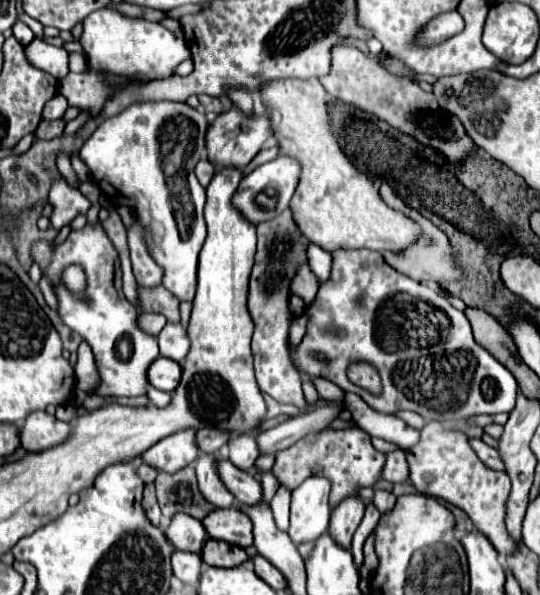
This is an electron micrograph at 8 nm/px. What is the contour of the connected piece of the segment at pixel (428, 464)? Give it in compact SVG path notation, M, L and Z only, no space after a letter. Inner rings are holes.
M429 421L421 429L419 443L405 453L411 471L409 479L419 493L445 499L447 503L463 509L475 529L481 531L501 555L515 555L519 551L519 545L511 539L511 535L507 535L507 527L503 525L511 479L507 479L507 473L483 465L463 431L451 431L439 421Z

